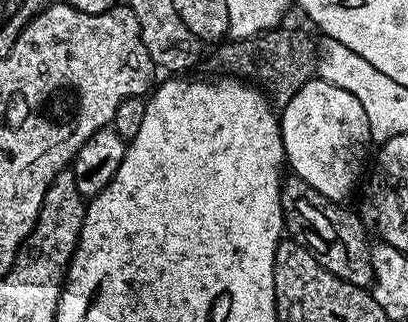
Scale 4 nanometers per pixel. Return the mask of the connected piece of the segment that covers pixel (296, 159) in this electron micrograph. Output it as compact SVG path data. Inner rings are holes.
M315 78L300 86L296 98L284 105L280 123L289 171L308 182L308 186L320 190L324 198L349 201L350 191L366 160L366 147L372 144L368 114L364 114L360 98L340 86Z

